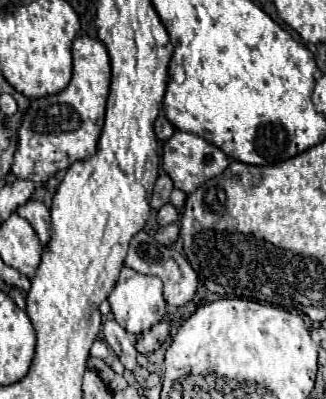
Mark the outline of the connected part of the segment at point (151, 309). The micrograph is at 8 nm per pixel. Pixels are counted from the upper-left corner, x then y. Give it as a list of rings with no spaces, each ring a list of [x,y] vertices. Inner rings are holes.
[[[123,266],[113,286],[113,292],[109,294],[109,304],[111,304],[111,312],[115,320],[129,334],[141,334],[143,330],[149,330],[153,324],[157,324],[165,316],[167,302],[163,300],[163,282],[155,276],[145,276],[145,274],[135,272],[133,268]]]

